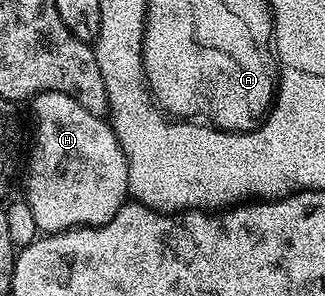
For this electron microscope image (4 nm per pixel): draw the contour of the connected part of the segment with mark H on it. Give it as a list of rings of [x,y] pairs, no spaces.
[[[42,92],[34,97],[34,104],[35,149],[31,152],[31,165],[27,168],[25,199],[33,210],[33,218],[37,218],[40,233],[66,232],[68,228],[108,224],[129,196],[127,156],[115,137],[115,131],[104,117],[89,114],[81,102],[60,92]]]

